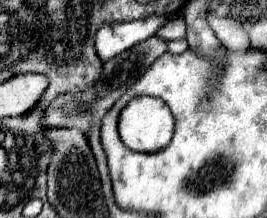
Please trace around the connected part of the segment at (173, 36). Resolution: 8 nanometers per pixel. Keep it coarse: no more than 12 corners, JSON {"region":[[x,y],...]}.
{"region":[[169,20],[157,34],[163,40],[185,38],[185,20]]}

